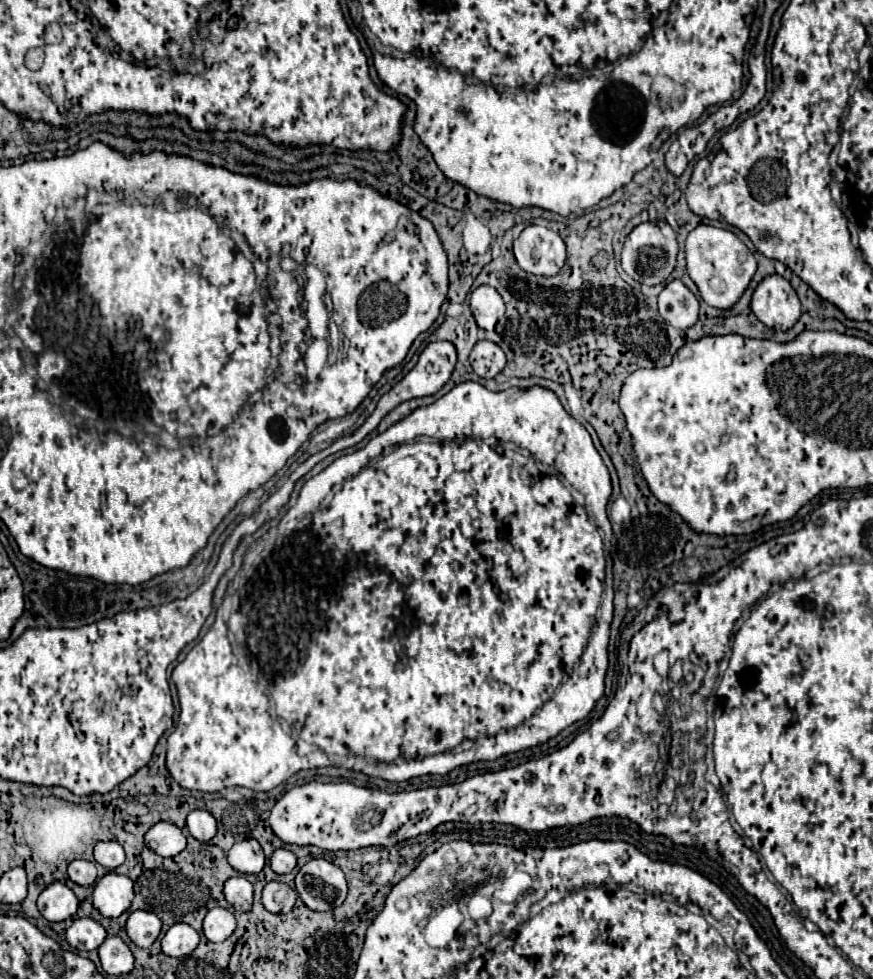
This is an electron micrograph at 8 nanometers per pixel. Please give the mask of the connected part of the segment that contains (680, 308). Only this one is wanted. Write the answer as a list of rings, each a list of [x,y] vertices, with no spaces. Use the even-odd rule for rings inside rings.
[[[673,280],[659,294],[659,314],[671,326],[687,330],[699,320],[699,300],[681,280]]]

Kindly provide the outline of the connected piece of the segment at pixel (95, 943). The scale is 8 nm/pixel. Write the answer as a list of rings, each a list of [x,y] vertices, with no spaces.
[[[75,918],[65,934],[75,950],[97,950],[107,938],[105,928],[93,918]]]

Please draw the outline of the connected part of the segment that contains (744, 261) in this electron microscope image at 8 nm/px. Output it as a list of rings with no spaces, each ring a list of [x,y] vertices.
[[[697,226],[687,236],[685,254],[687,254],[687,272],[691,280],[697,284],[701,298],[709,306],[719,310],[731,310],[739,302],[757,270],[757,260],[753,252],[749,252],[747,246],[733,232],[715,226]]]

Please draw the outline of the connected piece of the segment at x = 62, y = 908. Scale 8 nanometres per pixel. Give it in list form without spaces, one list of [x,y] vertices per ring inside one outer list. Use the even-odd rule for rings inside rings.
[[[55,880],[41,892],[37,900],[37,908],[47,920],[61,922],[61,920],[69,920],[75,916],[79,908],[79,900],[67,884]]]

